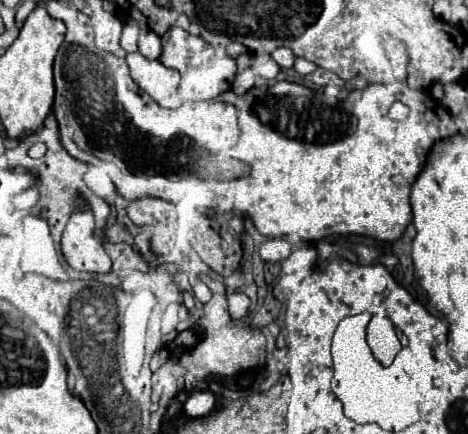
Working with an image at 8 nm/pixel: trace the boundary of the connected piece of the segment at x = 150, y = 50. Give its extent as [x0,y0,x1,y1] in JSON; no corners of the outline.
[138,30,162,60]

